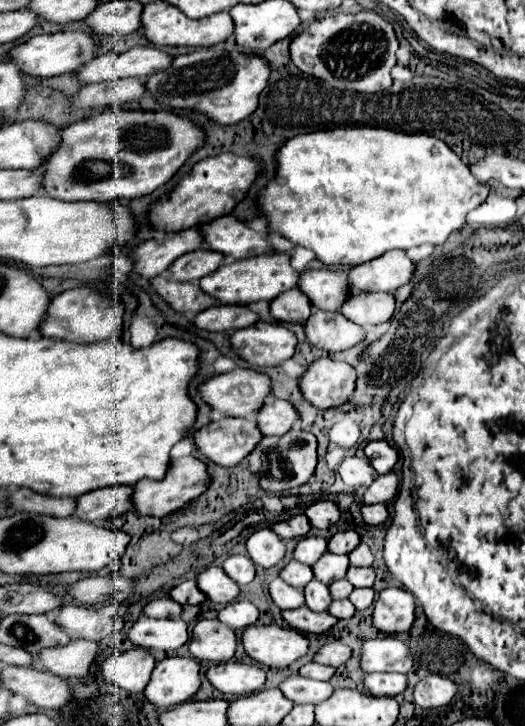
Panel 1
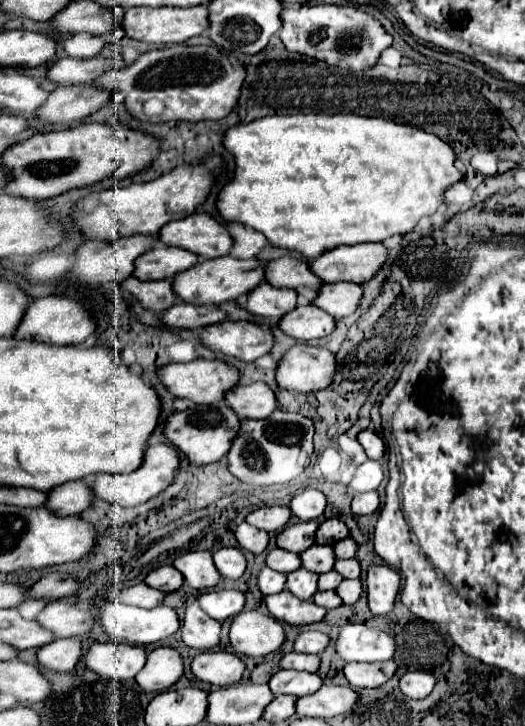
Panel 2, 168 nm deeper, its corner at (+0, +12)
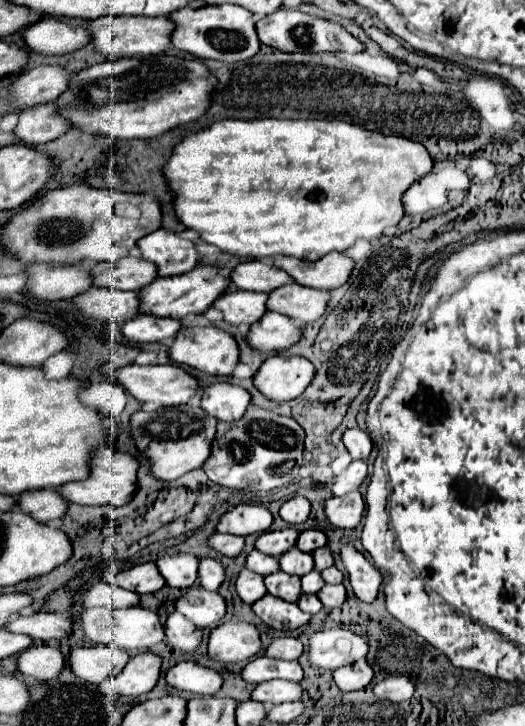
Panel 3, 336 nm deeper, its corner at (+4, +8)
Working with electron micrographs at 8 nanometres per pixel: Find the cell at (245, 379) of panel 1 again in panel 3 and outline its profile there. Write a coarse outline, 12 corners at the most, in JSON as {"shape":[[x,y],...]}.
{"shape":[[177,364],[109,370],[147,412],[203,390]]}

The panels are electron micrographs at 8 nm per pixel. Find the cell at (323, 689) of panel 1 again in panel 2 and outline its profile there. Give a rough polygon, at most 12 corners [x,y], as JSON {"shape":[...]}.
{"shape":[[279,670],[271,692],[307,696],[321,688],[313,672]]}

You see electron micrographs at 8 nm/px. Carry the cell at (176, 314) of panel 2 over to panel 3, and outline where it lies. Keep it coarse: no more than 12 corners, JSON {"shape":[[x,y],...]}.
{"shape":[[143,314],[121,332],[133,342],[175,338],[181,320]]}

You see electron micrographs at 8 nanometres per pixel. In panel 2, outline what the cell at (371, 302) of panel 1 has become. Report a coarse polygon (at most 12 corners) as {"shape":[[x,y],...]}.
{"shape":[[333,282],[319,288],[313,306],[333,318],[357,310],[361,286]]}

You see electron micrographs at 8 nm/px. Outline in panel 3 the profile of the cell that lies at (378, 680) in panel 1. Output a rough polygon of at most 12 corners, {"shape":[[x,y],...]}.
{"shape":[[367,660],[337,668],[333,678],[343,692],[365,690],[375,672]]}

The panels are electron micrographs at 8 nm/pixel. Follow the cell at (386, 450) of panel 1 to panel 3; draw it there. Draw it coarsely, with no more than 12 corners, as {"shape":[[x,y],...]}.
{"shape":[[359,428],[345,430],[345,442],[353,460],[367,460],[373,442]]}

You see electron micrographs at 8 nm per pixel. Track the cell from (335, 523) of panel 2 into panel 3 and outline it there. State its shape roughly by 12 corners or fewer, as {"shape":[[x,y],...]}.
{"shape":[[305,530],[297,540],[301,552],[325,546],[325,532]]}

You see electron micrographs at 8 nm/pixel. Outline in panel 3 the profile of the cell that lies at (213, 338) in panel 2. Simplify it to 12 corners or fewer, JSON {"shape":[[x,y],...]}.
{"shape":[[215,326],[181,328],[177,364],[231,376],[239,346]]}

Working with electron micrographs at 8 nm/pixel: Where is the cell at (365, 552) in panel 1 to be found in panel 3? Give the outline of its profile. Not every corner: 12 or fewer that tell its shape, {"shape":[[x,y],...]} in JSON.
{"shape":[[327,546],[313,552],[315,570],[319,572],[335,564]]}

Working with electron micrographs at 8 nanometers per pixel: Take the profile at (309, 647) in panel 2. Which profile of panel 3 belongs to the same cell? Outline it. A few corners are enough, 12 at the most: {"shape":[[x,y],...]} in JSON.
{"shape":[[293,636],[273,640],[265,656],[299,660],[303,642]]}

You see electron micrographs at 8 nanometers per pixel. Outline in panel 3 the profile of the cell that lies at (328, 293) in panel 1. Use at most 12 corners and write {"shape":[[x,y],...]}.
{"shape":[[261,260],[239,264],[229,278],[241,290],[273,292],[293,282]]}

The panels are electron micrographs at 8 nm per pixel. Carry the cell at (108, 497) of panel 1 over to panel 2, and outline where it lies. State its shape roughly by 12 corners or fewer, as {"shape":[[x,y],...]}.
{"shape":[[85,480],[59,484],[47,494],[57,516],[87,510],[93,492]]}

